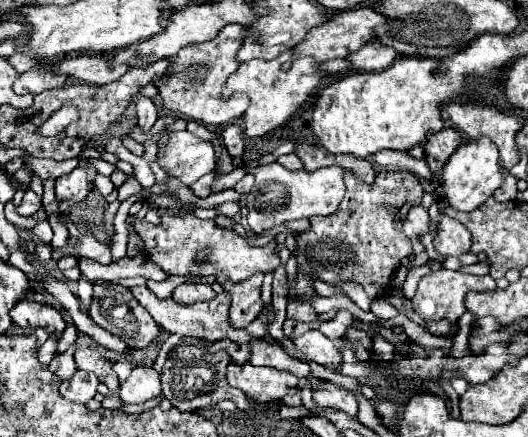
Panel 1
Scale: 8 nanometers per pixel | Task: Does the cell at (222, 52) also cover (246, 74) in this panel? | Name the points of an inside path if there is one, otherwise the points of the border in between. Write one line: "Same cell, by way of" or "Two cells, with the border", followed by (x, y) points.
Two cells, with the border (240, 63), (237, 72), (227, 79), (221, 97), (222, 100), (228, 101), (232, 96), (246, 96), (248, 106), (246, 106), (245, 113), (242, 114)

